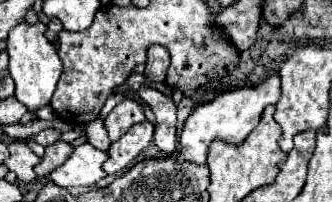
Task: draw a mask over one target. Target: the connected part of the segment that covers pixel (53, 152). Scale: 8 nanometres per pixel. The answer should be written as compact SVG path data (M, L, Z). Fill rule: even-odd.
M62 140L46 146L42 162L36 164L36 174L38 176L48 176L54 168L58 168L60 164L64 164L64 160L72 154L72 150L74 148L68 142L62 142Z

